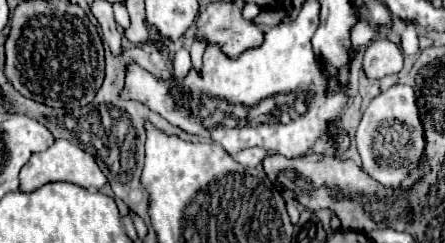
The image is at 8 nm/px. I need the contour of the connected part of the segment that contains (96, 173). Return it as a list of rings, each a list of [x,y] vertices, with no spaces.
[[[57,140],[51,148],[33,154],[21,170],[21,190],[23,192],[33,192],[47,182],[71,182],[83,188],[99,190],[101,186],[107,184],[107,176],[101,172],[101,168],[97,166],[95,158],[91,158],[91,154],[87,154],[85,150],[81,150],[79,146],[67,140]]]

